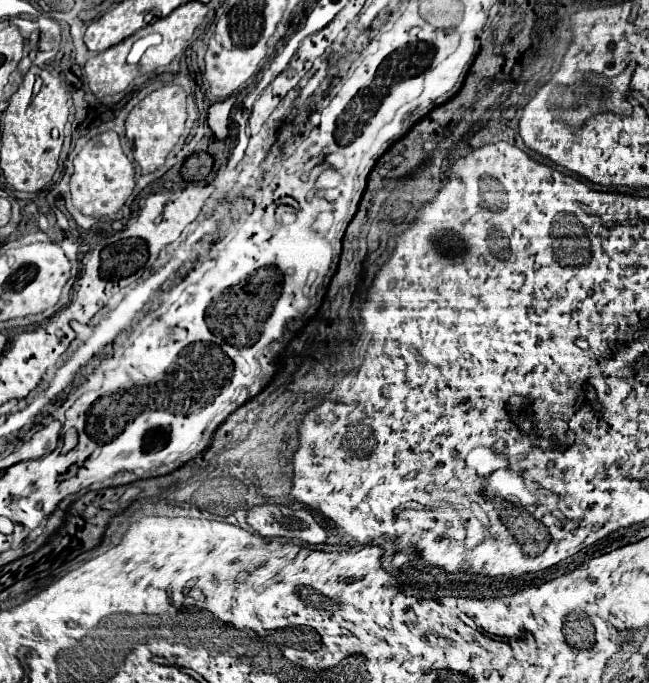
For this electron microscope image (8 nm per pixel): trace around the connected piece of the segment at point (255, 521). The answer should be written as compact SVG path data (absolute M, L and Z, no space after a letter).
M258 505L248 511L248 525L262 537L300 539L316 545L326 541L326 529L316 523L306 509L290 509L286 505Z

